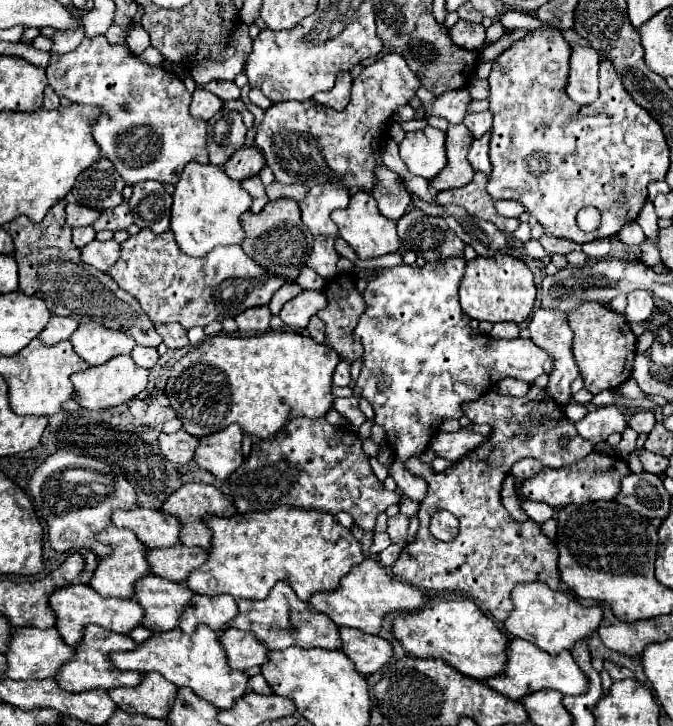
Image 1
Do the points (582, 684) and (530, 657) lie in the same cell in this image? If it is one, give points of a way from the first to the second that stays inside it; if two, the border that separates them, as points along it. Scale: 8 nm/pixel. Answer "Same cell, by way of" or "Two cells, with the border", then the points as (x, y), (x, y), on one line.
Same cell, by way of (568, 683)

